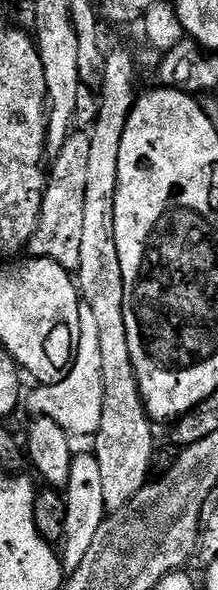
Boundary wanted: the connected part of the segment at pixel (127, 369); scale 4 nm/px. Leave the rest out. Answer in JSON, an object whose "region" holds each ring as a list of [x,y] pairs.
{"region":[[[124,47],[109,50],[106,55],[106,77],[99,92],[100,108],[96,111],[96,124],[90,130],[90,158],[86,180],[86,205],[82,212],[82,253],[80,264],[74,273],[76,286],[83,306],[94,313],[98,325],[98,341],[95,347],[102,349],[102,421],[98,425],[94,442],[94,454],[98,469],[102,473],[102,501],[109,512],[122,509],[149,482],[148,470],[152,467],[152,426],[148,410],[144,408],[144,398],[140,396],[140,386],[134,373],[134,361],[130,357],[130,341],[126,341],[126,317],[124,316],[124,282],[122,281],[122,261],[118,261],[118,245],[114,241],[114,201],[118,193],[118,149],[122,149],[122,133],[126,133],[126,121],[134,109],[138,98],[136,91],[136,59]]]}

